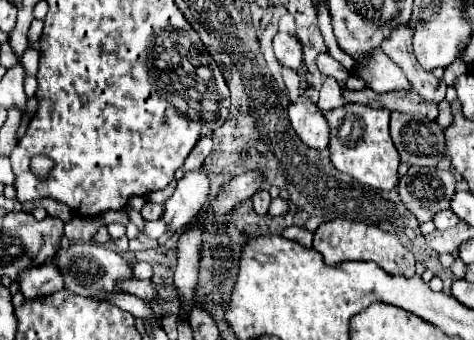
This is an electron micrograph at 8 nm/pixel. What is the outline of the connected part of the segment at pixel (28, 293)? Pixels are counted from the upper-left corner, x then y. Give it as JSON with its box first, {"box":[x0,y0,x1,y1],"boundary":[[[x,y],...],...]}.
{"box":[18,263,64,299],"boundary":[[[46,263],[42,267],[32,267],[24,271],[18,279],[22,287],[22,295],[26,299],[36,299],[36,297],[48,297],[64,289],[64,279],[62,273],[54,263]]]}

